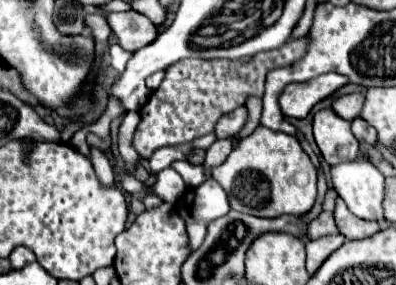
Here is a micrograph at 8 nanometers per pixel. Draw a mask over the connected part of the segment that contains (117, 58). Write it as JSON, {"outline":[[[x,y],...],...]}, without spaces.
{"outline":[[[113,45],[111,47],[111,67],[115,67],[119,73],[123,73],[125,71],[125,63],[131,59],[131,55],[133,53],[121,49],[119,45]]]}

